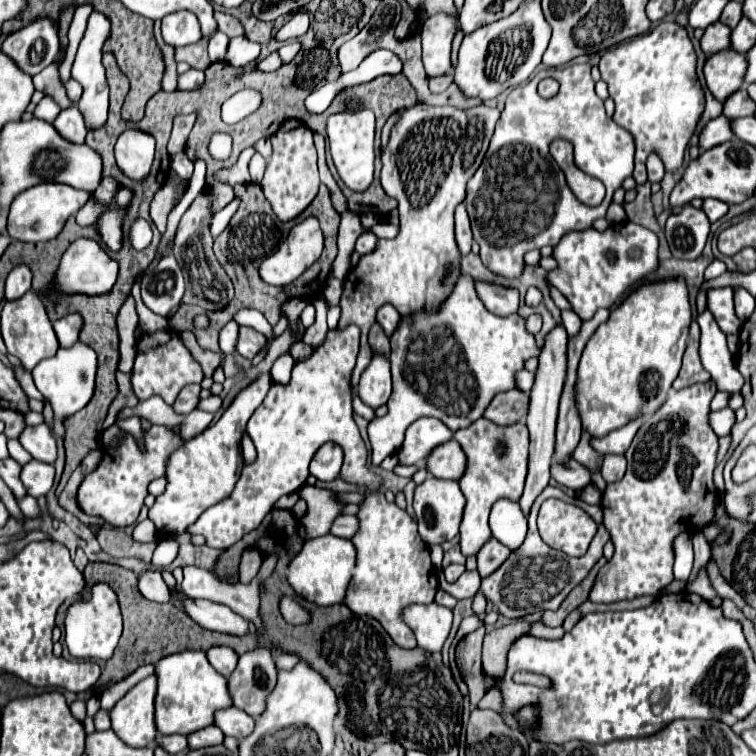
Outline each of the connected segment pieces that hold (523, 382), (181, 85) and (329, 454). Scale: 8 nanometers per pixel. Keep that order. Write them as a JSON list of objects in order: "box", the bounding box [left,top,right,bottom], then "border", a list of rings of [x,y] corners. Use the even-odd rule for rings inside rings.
[{"box":[516,370,534,392],"border":[[[522,370],[516,374],[516,388],[524,390],[524,392],[530,392],[530,388],[534,386],[534,374],[528,372],[528,370]]]},{"box":[178,70,204,90],"border":[[[188,70],[178,76],[178,90],[194,90],[204,84],[204,72],[200,70]]]},{"box":[310,442,342,482],"border":[[[326,442],[314,456],[310,464],[310,474],[314,474],[322,482],[330,482],[340,474],[342,468],[342,448],[338,444]]]}]

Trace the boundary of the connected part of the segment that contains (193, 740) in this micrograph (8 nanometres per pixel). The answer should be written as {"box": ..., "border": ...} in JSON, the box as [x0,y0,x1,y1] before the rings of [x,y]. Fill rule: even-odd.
{"box":[188,726,224,748],"border":[[[208,726],[208,728],[202,728],[194,734],[188,736],[188,744],[190,748],[206,748],[206,746],[214,746],[214,744],[224,744],[224,732],[218,730],[216,726]]]}

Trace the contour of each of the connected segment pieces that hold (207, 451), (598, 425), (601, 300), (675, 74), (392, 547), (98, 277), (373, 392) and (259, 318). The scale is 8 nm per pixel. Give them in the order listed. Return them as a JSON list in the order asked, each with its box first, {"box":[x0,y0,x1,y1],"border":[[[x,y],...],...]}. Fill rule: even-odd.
[{"box":[150,374,274,536],"border":[[[262,374],[254,384],[250,384],[246,390],[242,390],[230,408],[222,414],[222,418],[206,428],[202,434],[198,434],[192,440],[186,440],[182,448],[178,448],[170,458],[166,466],[166,492],[156,498],[156,504],[150,508],[150,520],[154,522],[156,530],[164,536],[180,536],[186,534],[186,528],[198,520],[198,516],[218,504],[218,500],[224,500],[230,496],[230,492],[236,486],[238,480],[238,468],[240,468],[240,440],[246,432],[246,424],[254,410],[262,404],[262,400],[268,394],[268,388],[272,388],[274,380],[268,374]]]},{"box":[574,278,692,438],"border":[[[682,278],[640,286],[616,310],[612,310],[610,320],[606,324],[600,324],[598,330],[590,336],[578,366],[578,380],[574,386],[574,394],[578,396],[578,414],[584,432],[588,432],[592,438],[604,438],[612,430],[626,426],[638,416],[644,414],[650,416],[666,402],[668,390],[680,370],[690,320],[692,314],[688,304],[688,290]]]},{"box":[548,222,658,320],"border":[[[634,222],[612,224],[604,232],[594,228],[570,232],[560,240],[558,246],[554,246],[558,268],[548,272],[548,280],[568,298],[574,312],[582,320],[590,320],[598,308],[612,308],[626,294],[626,290],[638,282],[644,282],[652,272],[658,270],[656,250],[656,234]]]},{"box":[600,22,704,184],"border":[[[660,22],[654,26],[652,32],[632,38],[628,42],[622,42],[614,48],[608,48],[604,56],[600,58],[600,74],[602,80],[608,84],[610,98],[616,104],[614,122],[629,131],[635,142],[634,178],[638,184],[646,182],[646,160],[650,152],[658,152],[662,156],[664,166],[668,166],[668,172],[674,172],[682,166],[684,154],[688,150],[690,138],[696,132],[696,124],[704,112],[704,92],[696,76],[696,52],[692,46],[692,40],[684,26],[676,22]]]},{"box":[344,494,438,648],"border":[[[366,494],[358,518],[362,528],[352,538],[358,552],[358,566],[344,602],[354,612],[376,618],[398,646],[416,648],[414,632],[402,622],[402,610],[410,604],[434,602],[438,580],[430,562],[428,546],[418,536],[414,520],[396,504],[388,502],[384,494]]]},{"box":[53,238,118,296],"border":[[[81,238],[72,243],[72,246],[64,252],[60,260],[60,266],[56,271],[53,282],[53,290],[59,295],[74,296],[85,294],[86,296],[100,296],[110,292],[118,276],[118,263],[94,240]]]},{"box":[358,356,392,410],"border":[[[374,356],[370,368],[366,368],[360,378],[360,386],[358,386],[360,400],[372,410],[376,410],[378,406],[388,402],[390,392],[392,392],[390,362],[382,356]]]},{"box":[234,310,272,338],"border":[[[240,310],[234,320],[240,324],[240,326],[252,326],[254,330],[262,332],[266,338],[272,338],[272,326],[268,324],[268,320],[262,316],[262,312],[258,310]]]}]

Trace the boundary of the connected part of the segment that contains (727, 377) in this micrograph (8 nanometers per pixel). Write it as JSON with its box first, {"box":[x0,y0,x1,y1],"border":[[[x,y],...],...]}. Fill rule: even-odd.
{"box":[698,310,744,392],"border":[[[704,310],[698,316],[698,324],[700,324],[700,330],[702,330],[702,338],[700,338],[702,366],[710,372],[718,390],[740,392],[740,388],[744,384],[744,378],[734,368],[734,356],[728,350],[726,334],[718,328],[718,324],[714,322],[714,318],[708,310]]]}

